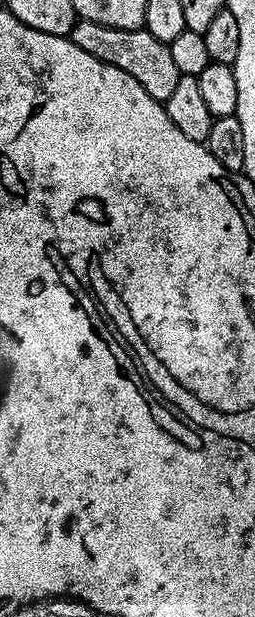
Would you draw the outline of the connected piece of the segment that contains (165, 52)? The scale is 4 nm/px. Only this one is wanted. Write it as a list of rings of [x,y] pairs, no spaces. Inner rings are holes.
[[[93,20],[76,21],[69,35],[71,42],[77,44],[89,56],[97,56],[105,64],[113,64],[121,68],[121,72],[129,72],[153,100],[166,104],[169,95],[177,88],[177,80],[180,72],[177,63],[173,60],[173,52],[170,45],[157,36],[150,34],[148,30],[122,30],[121,28],[109,28],[105,24],[93,24]]]

